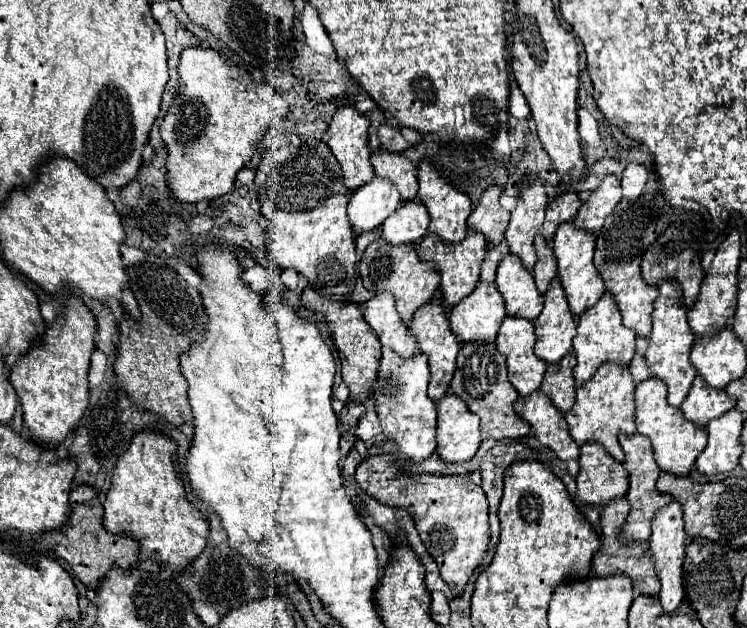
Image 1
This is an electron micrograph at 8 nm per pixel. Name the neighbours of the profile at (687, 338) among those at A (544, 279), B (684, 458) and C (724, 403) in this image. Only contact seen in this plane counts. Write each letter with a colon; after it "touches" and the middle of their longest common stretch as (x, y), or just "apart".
A: apart
B: touches (667, 391)
C: touches (688, 391)

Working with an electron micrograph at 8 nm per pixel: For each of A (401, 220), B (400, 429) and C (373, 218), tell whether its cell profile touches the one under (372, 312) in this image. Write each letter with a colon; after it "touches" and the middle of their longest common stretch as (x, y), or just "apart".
A: apart
B: touches (399, 354)
C: apart

